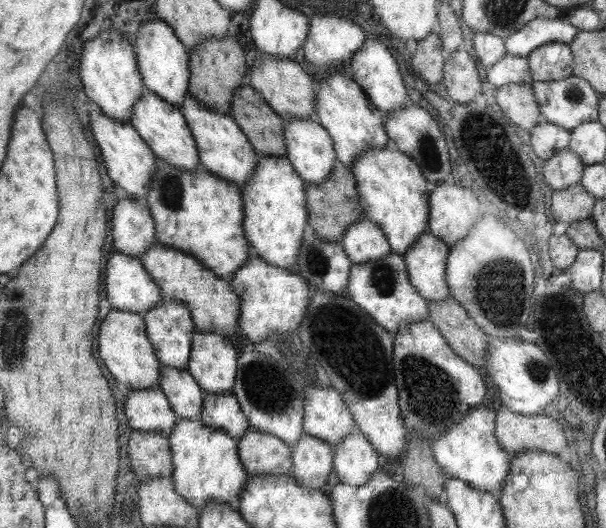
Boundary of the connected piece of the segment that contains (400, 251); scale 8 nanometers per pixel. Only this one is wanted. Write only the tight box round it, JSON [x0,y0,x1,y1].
[352,147,431,257]

